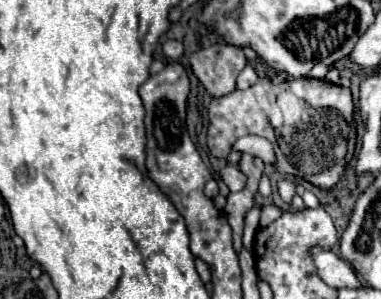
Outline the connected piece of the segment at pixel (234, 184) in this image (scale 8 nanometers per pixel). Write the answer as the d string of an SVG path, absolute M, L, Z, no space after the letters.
M226 165L224 169L220 169L220 177L228 185L230 191L240 191L246 183L246 177L242 175L242 171L236 165Z

